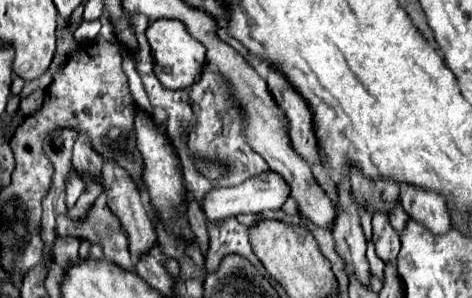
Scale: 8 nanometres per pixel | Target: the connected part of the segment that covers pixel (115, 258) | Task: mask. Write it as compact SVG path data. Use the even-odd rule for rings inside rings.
M98 197L86 219L76 223L66 214L56 218L56 231L59 236L74 236L80 239L90 239L92 243L102 245L104 255L110 263L122 267L124 271L132 271L134 263L128 253L128 239L120 231L118 219L106 207L106 197Z

